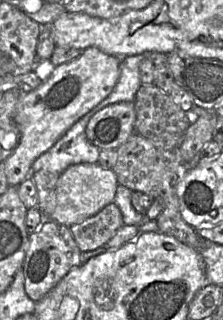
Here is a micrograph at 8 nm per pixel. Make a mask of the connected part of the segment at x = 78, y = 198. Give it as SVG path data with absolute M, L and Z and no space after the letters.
M80 163L68 167L58 178L56 185L56 206L49 219L67 227L79 224L94 216L105 206L114 202L118 181L113 169L101 167L98 163Z

